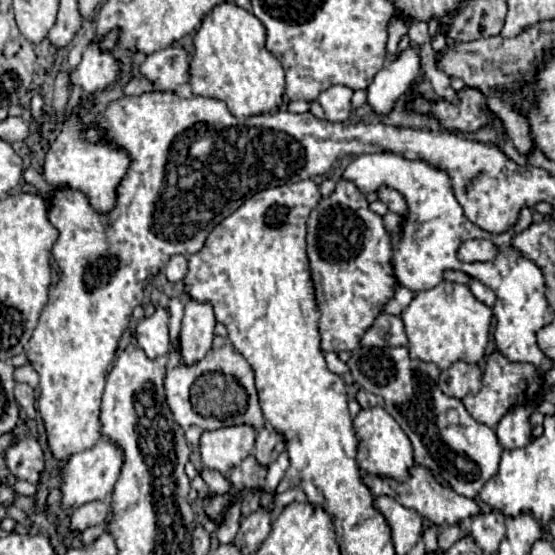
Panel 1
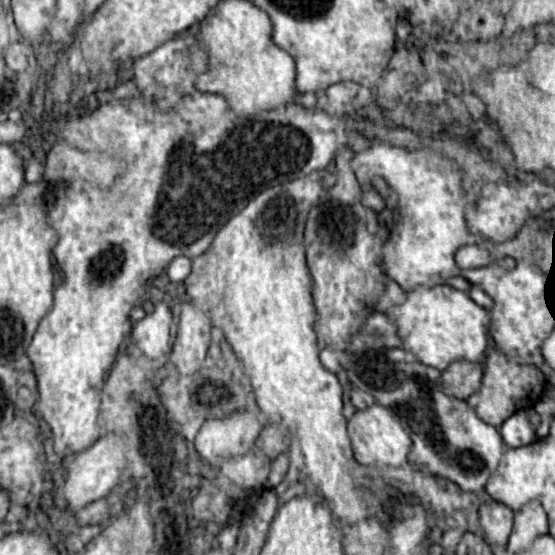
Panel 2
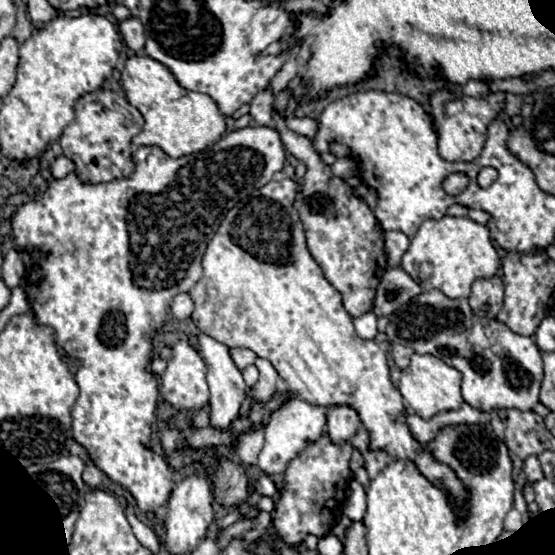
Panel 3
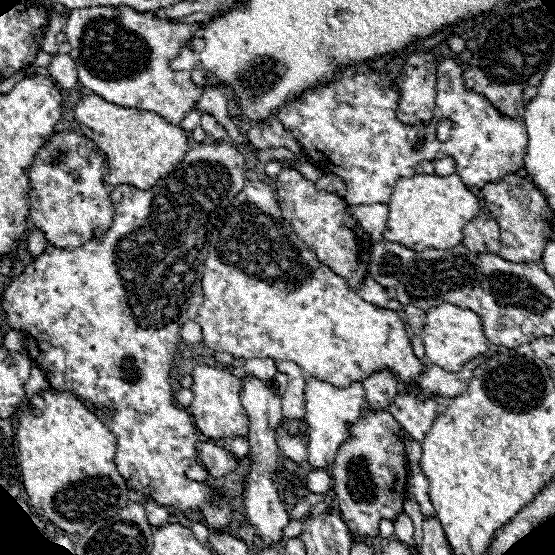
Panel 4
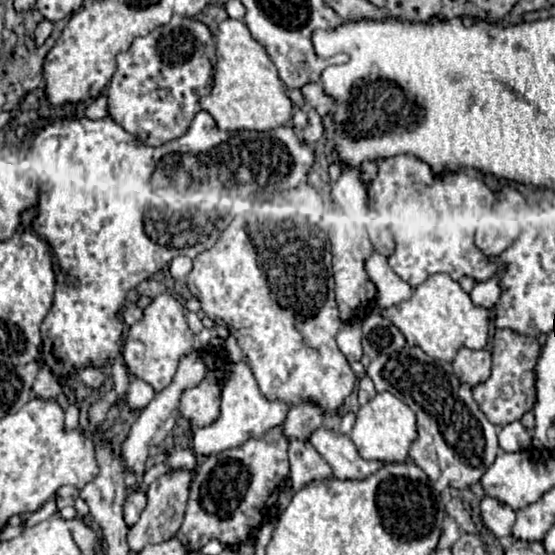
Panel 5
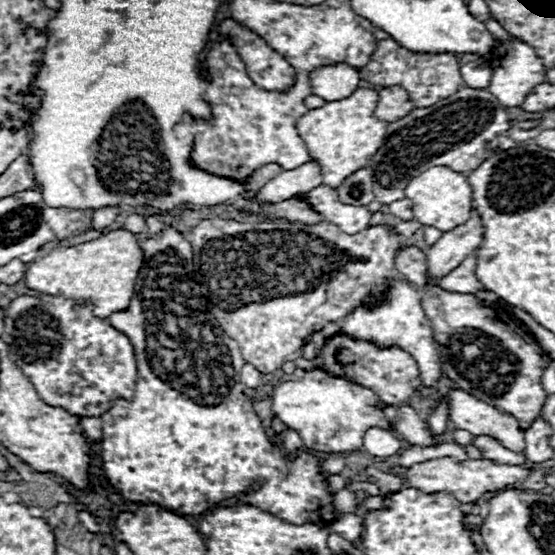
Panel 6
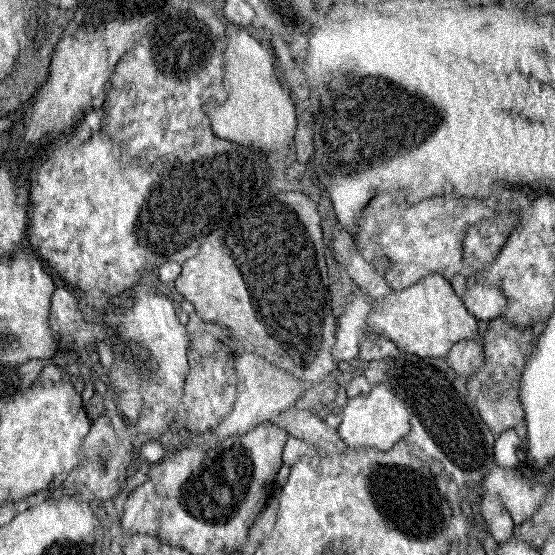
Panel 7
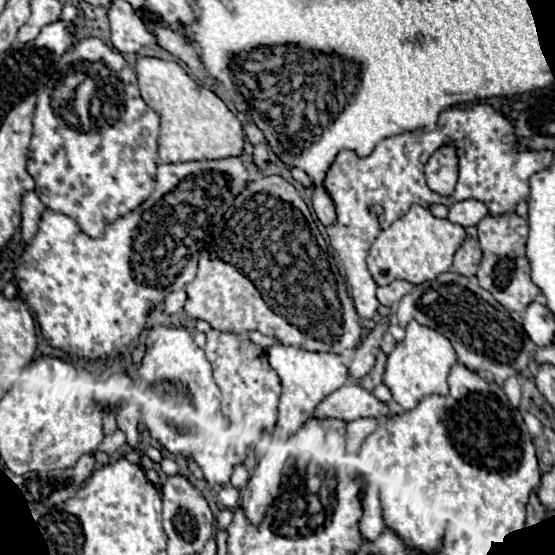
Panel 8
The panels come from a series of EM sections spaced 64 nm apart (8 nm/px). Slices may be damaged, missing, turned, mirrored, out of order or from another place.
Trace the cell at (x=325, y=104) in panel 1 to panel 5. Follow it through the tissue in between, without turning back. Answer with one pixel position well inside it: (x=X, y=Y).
(x=314, y=133)

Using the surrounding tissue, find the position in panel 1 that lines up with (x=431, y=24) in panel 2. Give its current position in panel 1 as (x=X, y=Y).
(x=429, y=22)

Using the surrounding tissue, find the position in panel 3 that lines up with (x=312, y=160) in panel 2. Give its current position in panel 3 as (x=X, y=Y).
(x=269, y=163)

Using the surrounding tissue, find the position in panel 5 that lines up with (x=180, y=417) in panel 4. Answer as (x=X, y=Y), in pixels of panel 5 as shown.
(x=120, y=327)

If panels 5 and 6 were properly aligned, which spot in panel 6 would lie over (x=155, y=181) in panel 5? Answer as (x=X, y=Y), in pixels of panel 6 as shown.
(x=163, y=376)

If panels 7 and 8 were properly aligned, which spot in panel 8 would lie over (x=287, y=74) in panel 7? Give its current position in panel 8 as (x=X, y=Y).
(x=200, y=75)

